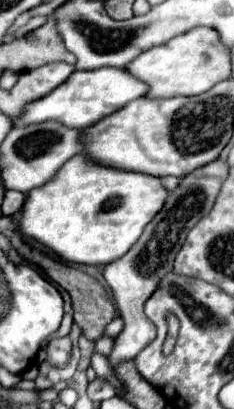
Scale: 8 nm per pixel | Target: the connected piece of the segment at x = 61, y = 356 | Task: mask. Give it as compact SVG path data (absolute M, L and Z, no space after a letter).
M62 336L62 338L52 338L46 352L48 352L48 362L50 364L56 364L56 366L64 366L70 358L70 350L72 348L72 342L70 342L70 336Z

